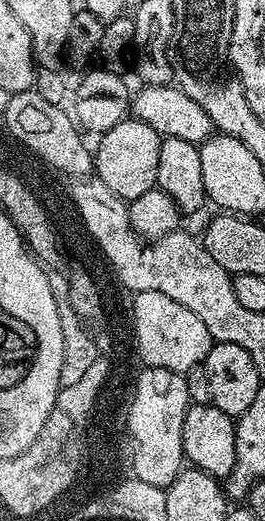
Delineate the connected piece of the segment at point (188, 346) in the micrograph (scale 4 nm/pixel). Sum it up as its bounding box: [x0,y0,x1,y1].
[133,292,215,374]

